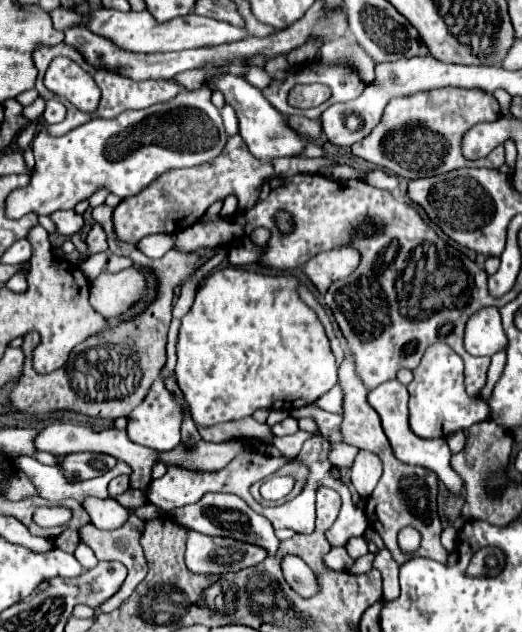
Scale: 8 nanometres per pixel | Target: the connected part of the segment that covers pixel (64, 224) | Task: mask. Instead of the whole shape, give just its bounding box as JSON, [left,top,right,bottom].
[52,210,84,236]

